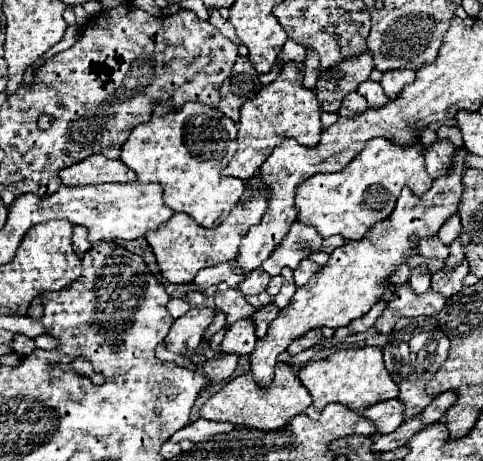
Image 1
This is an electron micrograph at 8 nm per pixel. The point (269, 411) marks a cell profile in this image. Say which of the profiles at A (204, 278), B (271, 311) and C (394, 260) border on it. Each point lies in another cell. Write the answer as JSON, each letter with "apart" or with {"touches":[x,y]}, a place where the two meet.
{"A":"apart","B":"apart","C":{"touches":[271,379]}}

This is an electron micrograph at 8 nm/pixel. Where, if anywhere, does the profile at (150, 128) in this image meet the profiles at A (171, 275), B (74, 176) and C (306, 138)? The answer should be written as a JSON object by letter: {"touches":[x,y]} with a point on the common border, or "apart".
{"A":{"touches":[201,225]},"B":{"touches":[128,167]},"C":{"touches":[232,158]}}

